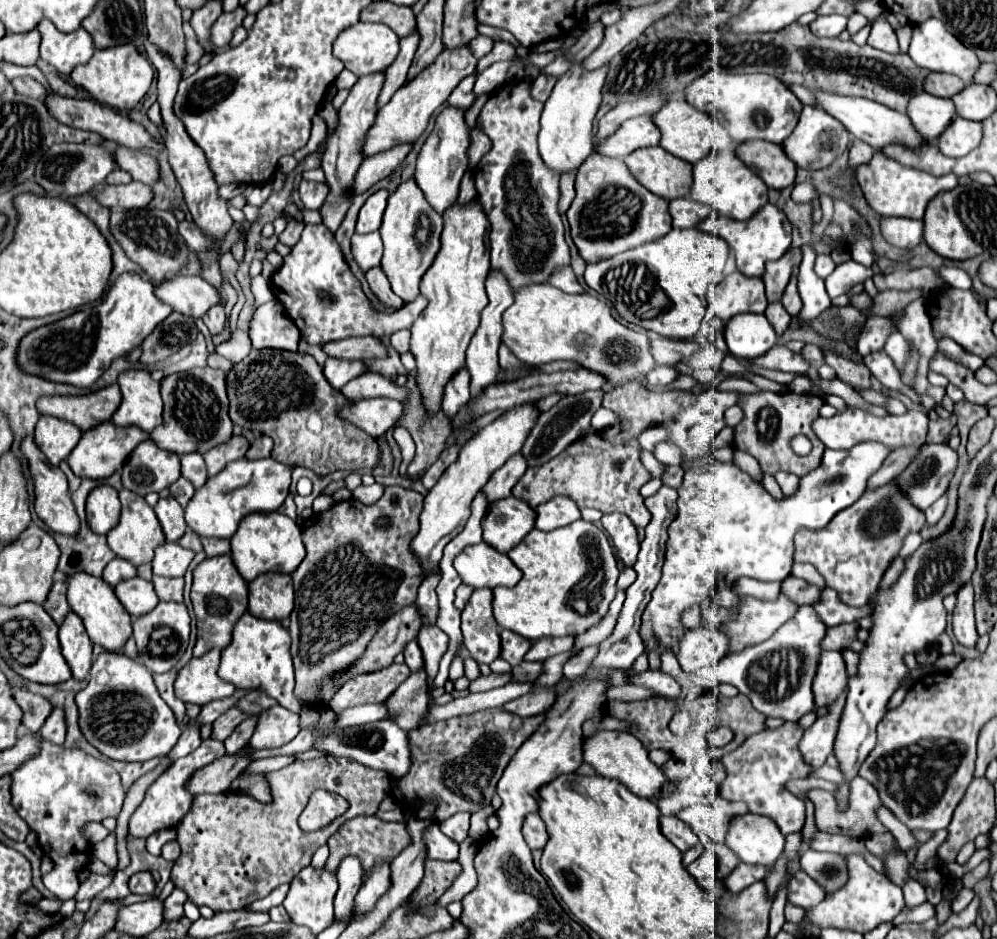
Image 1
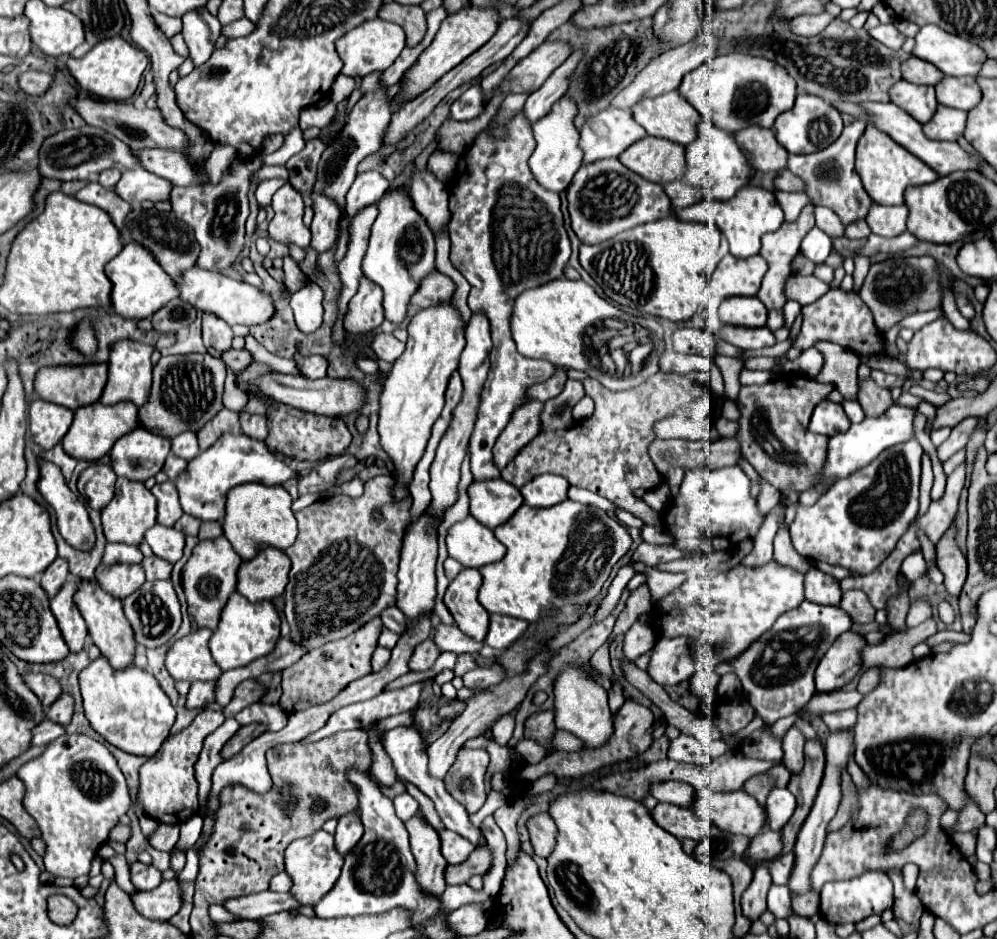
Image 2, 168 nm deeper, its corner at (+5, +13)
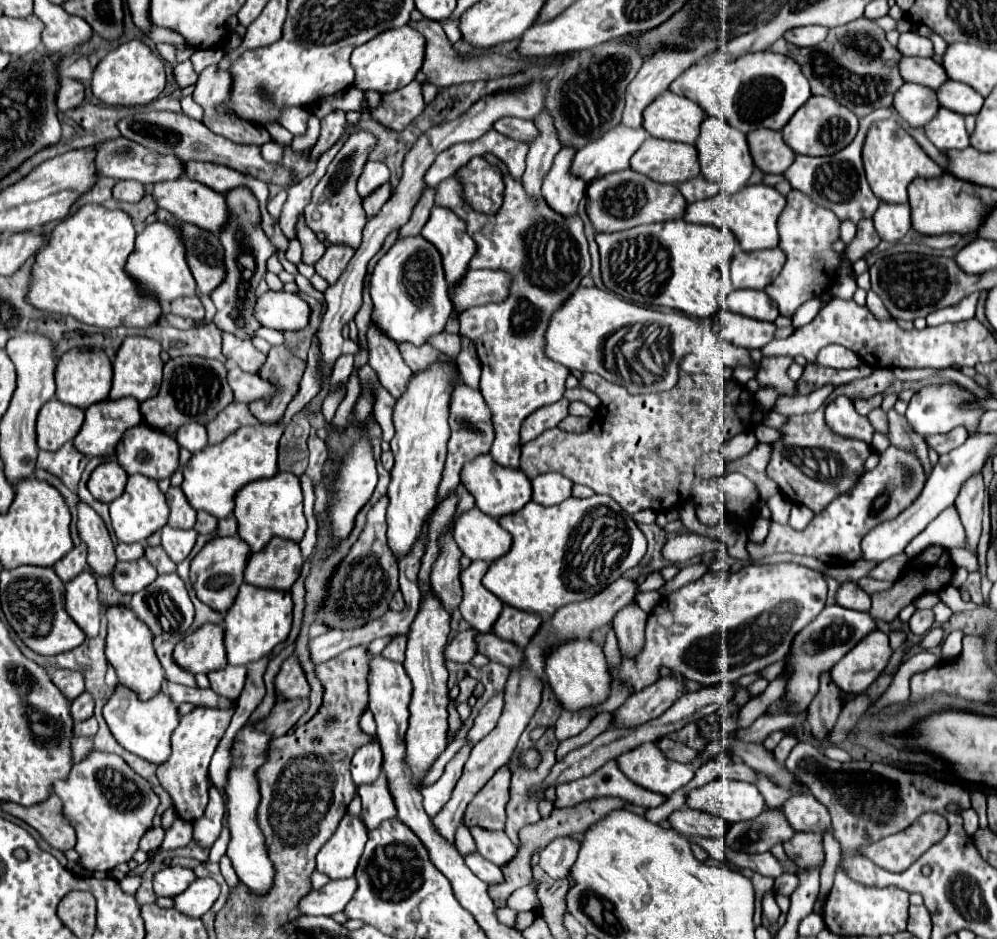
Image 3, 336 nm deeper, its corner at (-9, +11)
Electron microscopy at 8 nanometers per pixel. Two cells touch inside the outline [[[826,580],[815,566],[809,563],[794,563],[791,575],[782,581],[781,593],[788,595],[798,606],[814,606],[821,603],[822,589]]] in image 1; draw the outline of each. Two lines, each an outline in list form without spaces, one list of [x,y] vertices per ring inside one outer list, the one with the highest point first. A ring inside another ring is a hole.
[[[794,563],[791,569],[791,575],[806,580],[809,584],[820,586],[821,589],[826,587],[826,580],[822,574],[819,574],[815,566],[809,563]]]
[[[795,575],[786,576],[783,579],[781,593],[788,595],[798,606],[814,606],[821,603],[820,586],[809,584]]]

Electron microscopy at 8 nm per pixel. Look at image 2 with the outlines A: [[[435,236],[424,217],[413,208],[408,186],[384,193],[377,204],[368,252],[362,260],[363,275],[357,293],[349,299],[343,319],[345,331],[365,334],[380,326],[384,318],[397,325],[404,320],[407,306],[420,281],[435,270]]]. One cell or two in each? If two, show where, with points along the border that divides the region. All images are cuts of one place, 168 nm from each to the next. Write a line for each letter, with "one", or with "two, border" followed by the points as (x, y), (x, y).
A: two, border (363, 274), (382, 291), (383, 299), (380, 304), (385, 317)

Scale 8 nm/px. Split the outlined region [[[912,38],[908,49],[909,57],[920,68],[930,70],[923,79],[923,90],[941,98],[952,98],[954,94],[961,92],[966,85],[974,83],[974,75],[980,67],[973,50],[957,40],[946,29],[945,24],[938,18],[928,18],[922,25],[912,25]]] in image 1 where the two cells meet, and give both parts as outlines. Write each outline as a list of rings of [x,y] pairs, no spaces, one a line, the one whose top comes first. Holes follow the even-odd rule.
[[[928,18],[928,21],[922,22],[922,25],[912,25],[912,27],[908,53],[918,67],[926,68],[930,72],[953,74],[961,78],[965,85],[974,83],[974,75],[980,67],[980,60],[973,50],[966,48],[960,40],[948,32],[942,20]]]
[[[930,72],[923,79],[923,90],[941,98],[952,98],[954,94],[961,92],[966,85],[961,78],[953,74]]]

